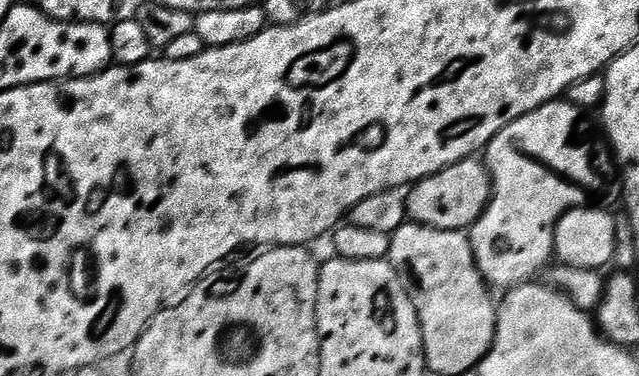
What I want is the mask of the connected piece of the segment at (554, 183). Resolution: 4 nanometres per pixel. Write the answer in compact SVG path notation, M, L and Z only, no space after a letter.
M567 99L549 101L503 127L503 131L485 146L483 160L493 181L493 195L467 236L485 284L494 290L508 291L516 285L532 282L536 278L533 276L554 260L555 226L564 213L610 204L613 188L619 185L619 169L608 140L589 117L592 116L586 110L575 107Z

